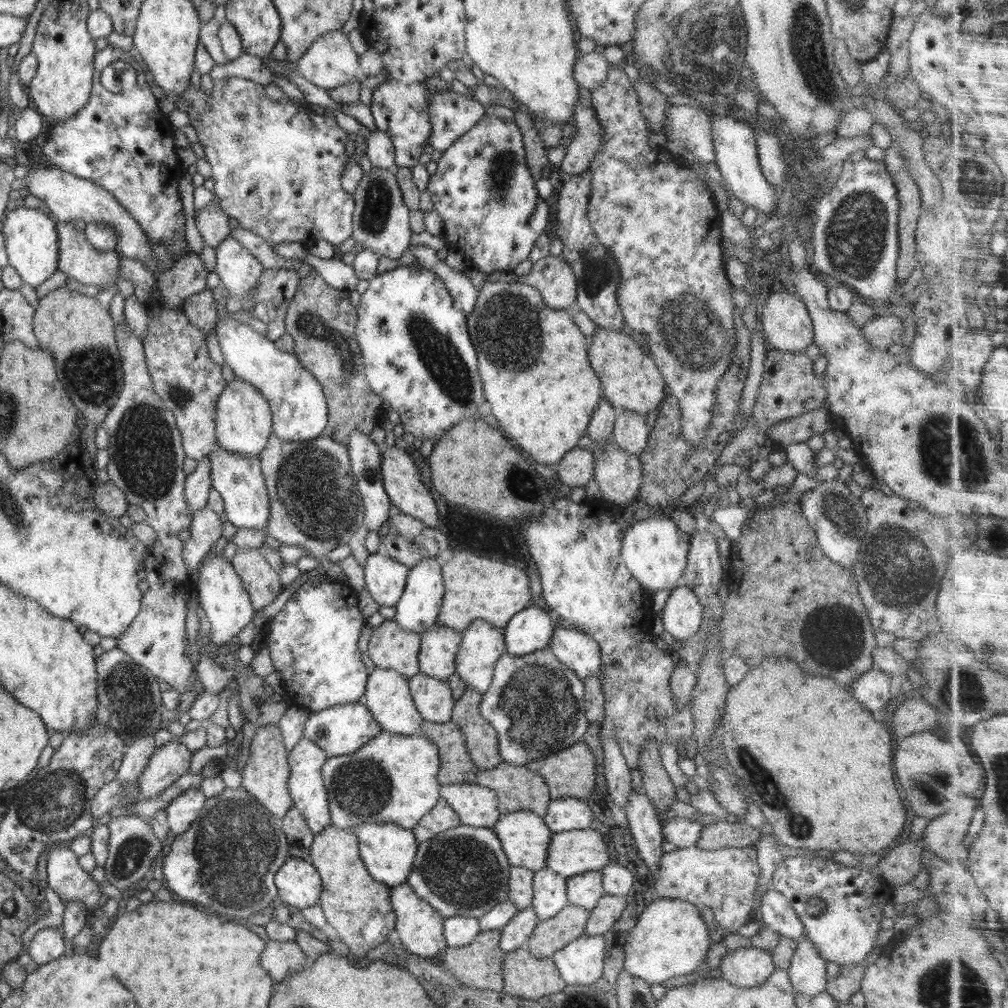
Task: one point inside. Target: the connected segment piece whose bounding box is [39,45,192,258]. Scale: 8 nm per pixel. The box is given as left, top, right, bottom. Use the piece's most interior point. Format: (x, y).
(122, 142)

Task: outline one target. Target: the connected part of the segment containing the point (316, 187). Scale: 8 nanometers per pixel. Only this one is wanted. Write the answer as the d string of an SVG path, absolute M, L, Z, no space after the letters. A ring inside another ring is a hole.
M232 76L223 79L216 79L213 81L212 92L209 97L206 93L195 87L188 85L180 96L184 104L187 104L188 117L190 118L190 125L196 129L200 144L204 148L204 156L208 164L212 167L212 178L214 179L214 194L218 196L218 203L222 210L229 216L229 218L236 218L239 226L244 229L250 229L255 235L260 236L270 247L278 244L290 244L298 242L309 250L318 241L328 241L336 250L348 238L353 235L353 212L355 209L355 202L353 195L343 190L342 183L342 170L346 164L346 144L348 144L348 133L345 132L337 124L335 118L328 118L328 116L318 115L310 111L300 110L300 107L294 106L290 102L290 98L284 96L282 101L274 102L265 92L264 86L246 80L238 76Z

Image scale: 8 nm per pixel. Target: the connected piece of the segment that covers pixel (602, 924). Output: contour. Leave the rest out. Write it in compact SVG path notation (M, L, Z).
M604 894L598 904L590 911L585 934L590 936L603 935L612 928L625 909L625 896Z

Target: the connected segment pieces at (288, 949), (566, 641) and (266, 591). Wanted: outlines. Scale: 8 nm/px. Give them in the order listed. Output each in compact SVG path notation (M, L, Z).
M269 939L265 944L266 948L260 954L260 962L274 983L284 980L290 973L301 971L311 964L311 960L308 960L294 941Z
M557 624L549 643L556 659L573 670L581 681L589 676L599 676L601 649L591 636Z
M259 549L237 550L232 557L231 563L235 568L236 574L242 579L246 593L248 593L256 612L273 603L285 589L278 573L270 567L270 564Z

